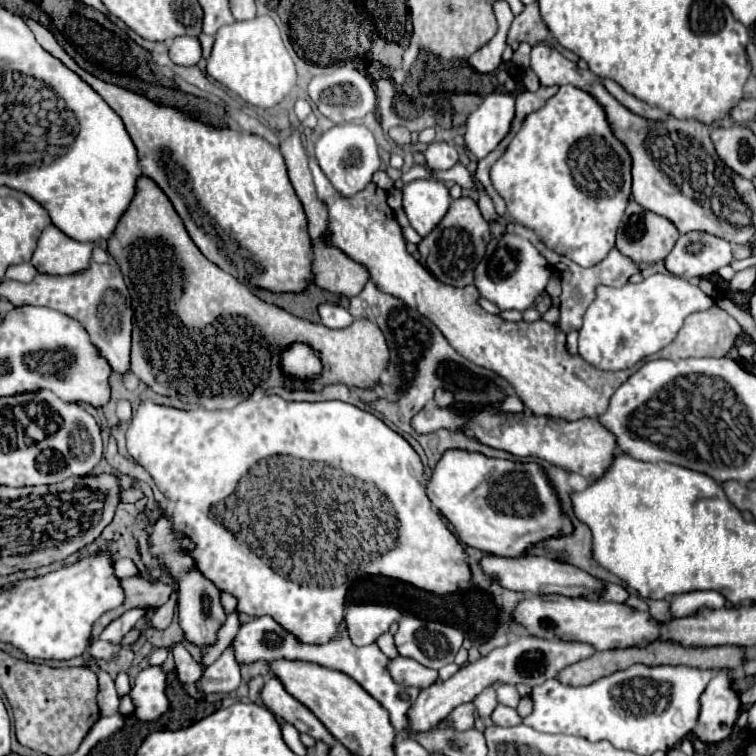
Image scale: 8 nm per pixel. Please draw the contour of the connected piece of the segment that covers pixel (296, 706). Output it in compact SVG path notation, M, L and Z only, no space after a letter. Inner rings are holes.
M272 675L266 683L264 689L260 693L262 703L282 721L292 723L300 733L308 733L314 739L320 739L328 745L334 743L334 737L328 733L328 729L316 719L316 715L302 703L298 703L298 699L294 699L284 687L282 681Z

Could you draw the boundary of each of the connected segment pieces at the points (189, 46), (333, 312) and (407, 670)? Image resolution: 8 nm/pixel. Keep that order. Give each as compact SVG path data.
M176 37L172 47L170 47L170 59L176 65L196 65L202 59L202 49L200 49L200 41L196 37Z
M324 303L318 307L318 313L322 317L322 325L332 327L332 329L340 329L340 327L348 327L350 323L354 323L354 317L348 313L348 309L340 307L340 305L332 305L332 303Z
M406 657L390 659L386 669L390 671L390 677L396 683L412 685L412 687L418 687L418 689L430 687L438 679L438 671L428 669L428 667L420 665L420 663L416 663L414 659L406 659Z

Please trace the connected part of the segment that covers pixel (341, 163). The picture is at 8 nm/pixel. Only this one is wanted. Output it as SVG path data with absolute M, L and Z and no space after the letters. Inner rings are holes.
M334 125L322 137L316 141L316 159L324 175L330 179L330 183L346 197L362 191L370 181L374 171L380 169L380 157L378 157L378 145L374 141L374 135L364 125Z

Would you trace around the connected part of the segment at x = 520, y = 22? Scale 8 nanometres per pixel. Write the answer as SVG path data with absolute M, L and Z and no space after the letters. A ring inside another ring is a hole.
M534 3L534 5L524 7L524 11L514 17L506 41L508 41L508 45L524 43L524 41L534 45L534 43L542 43L546 39L548 39L548 27L540 19L538 3Z

